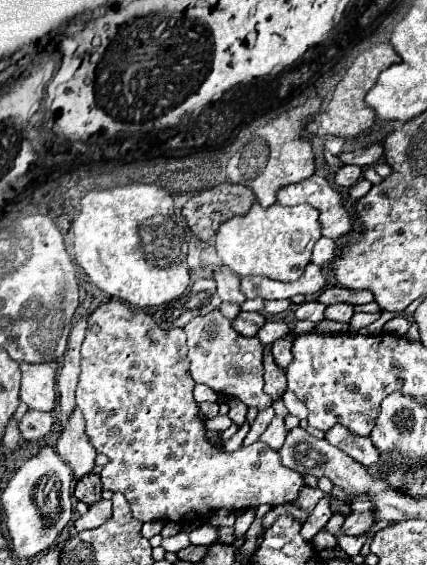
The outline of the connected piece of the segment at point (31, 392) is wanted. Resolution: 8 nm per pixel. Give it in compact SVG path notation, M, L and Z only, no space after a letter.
M20 364L22 370L22 390L20 390L20 400L28 404L30 410L40 410L40 412L52 412L56 404L56 368L52 364Z

